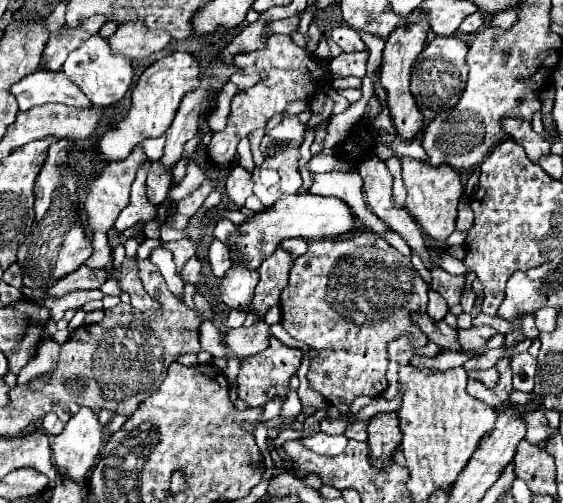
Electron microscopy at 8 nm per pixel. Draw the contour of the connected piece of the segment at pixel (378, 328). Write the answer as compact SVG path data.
M360 233L360 235L354 235L354 237L348 237L348 239L340 239L340 241L334 241L334 239L320 239L320 241L310 241L308 243L308 251L298 257L294 261L294 267L290 271L290 281L288 285L284 287L282 291L282 299L280 299L280 307L282 307L282 325L284 329L298 341L302 341L308 349L316 351L316 359L312 359L310 363L310 369L308 369L308 385L310 389L318 391L330 405L334 405L338 411L342 413L348 413L348 407L350 403L360 397L360 395L366 395L366 397L378 397L386 391L388 387L388 381L386 381L386 347L392 339L396 339L396 335L408 335L412 339L412 345L414 347L424 347L428 345L428 337L420 331L418 323L414 323L410 319L412 313L424 313L426 311L426 303L428 303L428 285L422 281L422 277L418 275L418 271L412 267L410 259L400 255L392 245L388 245L382 237L378 237L376 233Z

